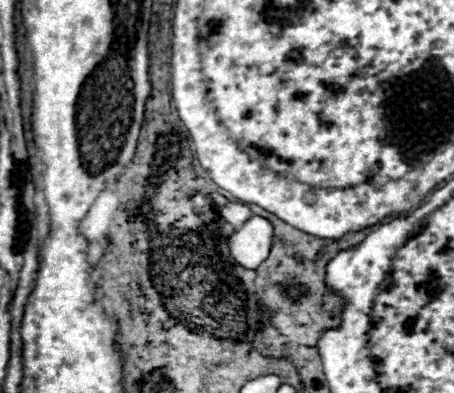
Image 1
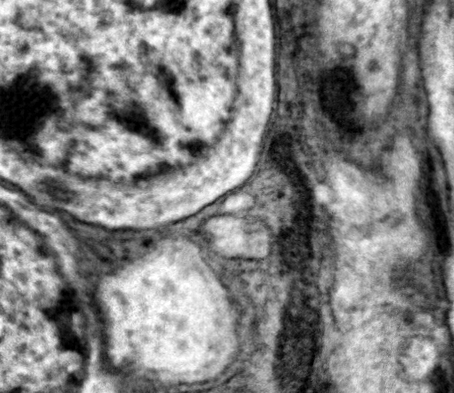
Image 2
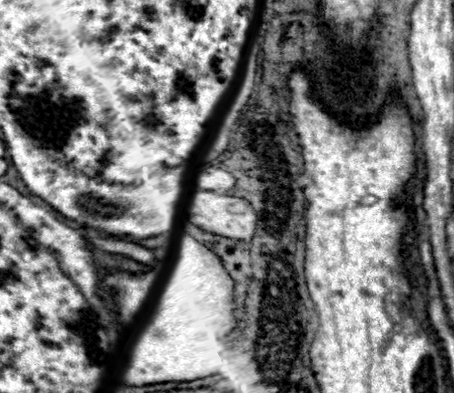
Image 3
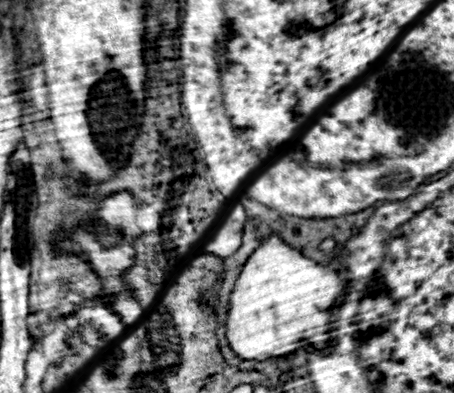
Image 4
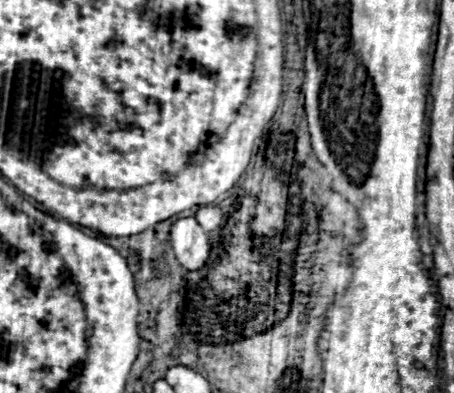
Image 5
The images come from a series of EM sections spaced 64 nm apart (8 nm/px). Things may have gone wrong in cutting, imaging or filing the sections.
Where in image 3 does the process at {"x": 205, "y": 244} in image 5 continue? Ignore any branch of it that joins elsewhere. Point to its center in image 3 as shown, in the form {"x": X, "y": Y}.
{"x": 229, "y": 217}

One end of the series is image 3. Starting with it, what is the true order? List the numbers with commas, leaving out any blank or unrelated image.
3, 2, 4, 1, 5

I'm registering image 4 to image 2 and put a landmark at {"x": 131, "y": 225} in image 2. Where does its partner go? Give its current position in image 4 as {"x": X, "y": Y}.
{"x": 313, "y": 209}

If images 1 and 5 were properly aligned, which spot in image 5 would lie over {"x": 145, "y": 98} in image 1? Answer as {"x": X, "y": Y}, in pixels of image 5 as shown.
{"x": 309, "y": 96}

